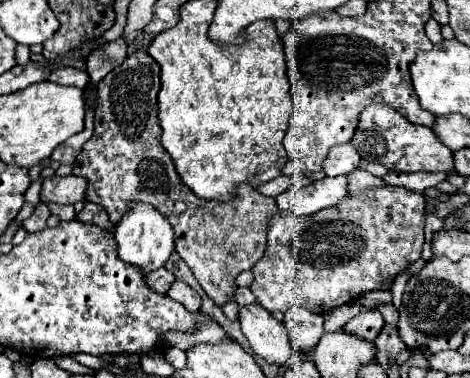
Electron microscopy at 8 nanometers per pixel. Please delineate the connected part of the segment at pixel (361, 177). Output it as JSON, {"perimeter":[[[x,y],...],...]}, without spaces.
{"perimeter":[[[356,168],[350,176],[348,176],[348,180],[350,180],[350,194],[356,194],[356,192],[362,192],[362,190],[366,190],[366,188],[380,188],[380,186],[384,186],[384,182],[378,178],[378,176],[372,176],[370,172],[366,172],[366,170],[362,170],[362,168]]]}

